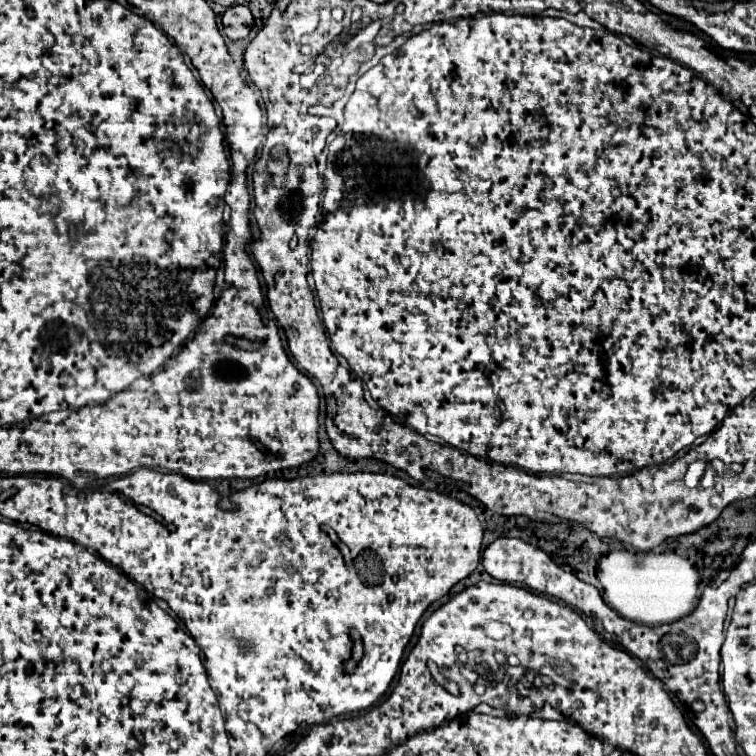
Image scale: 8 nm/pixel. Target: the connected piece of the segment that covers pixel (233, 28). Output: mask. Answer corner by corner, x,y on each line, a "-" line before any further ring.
231,5
223,13
221,21
223,21
223,33
233,41
245,39
253,29
253,15
247,5

